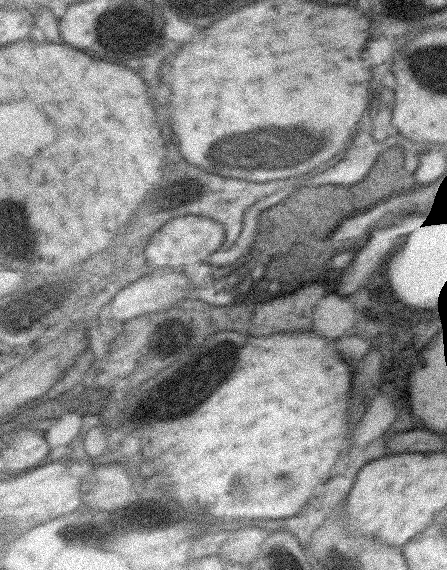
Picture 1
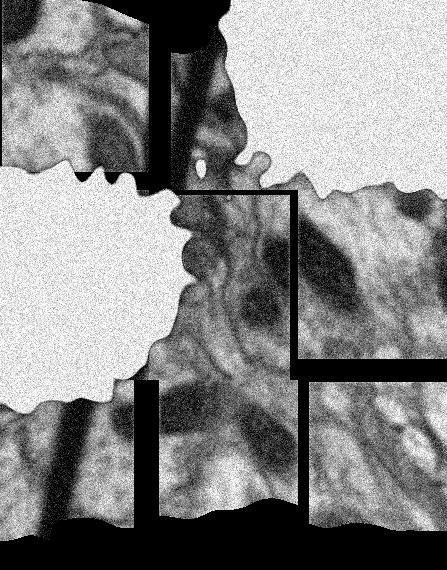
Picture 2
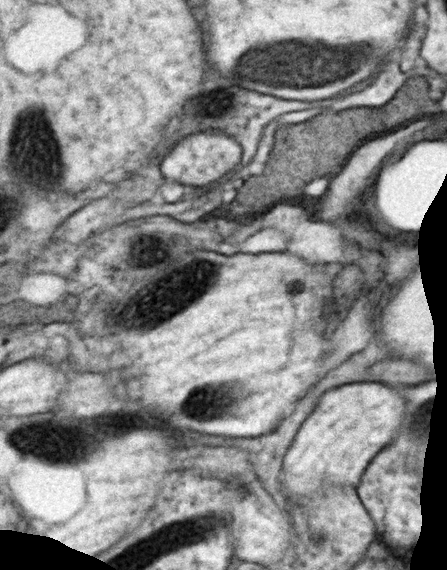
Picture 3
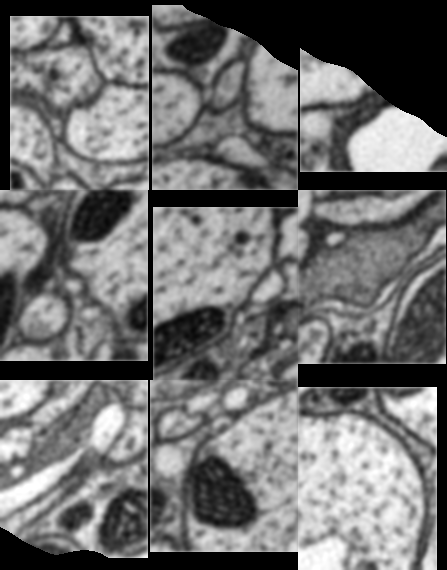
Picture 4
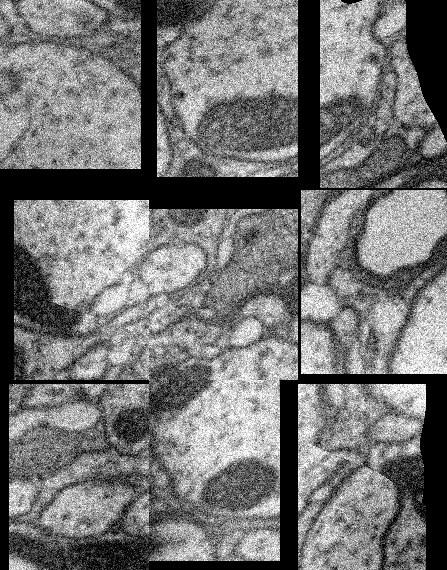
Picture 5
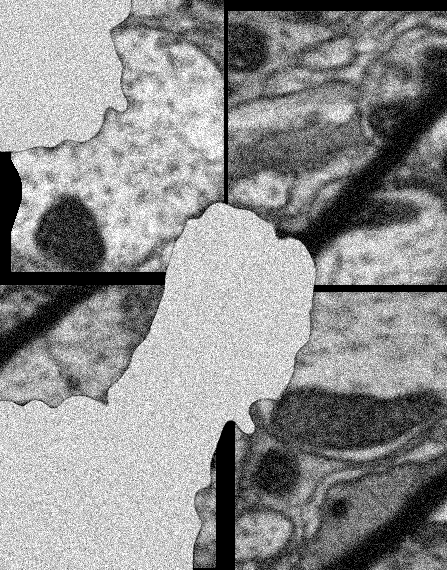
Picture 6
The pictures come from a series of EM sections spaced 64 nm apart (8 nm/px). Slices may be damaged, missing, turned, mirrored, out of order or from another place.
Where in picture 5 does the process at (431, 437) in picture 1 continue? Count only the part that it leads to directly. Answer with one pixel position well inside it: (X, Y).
(391, 429)

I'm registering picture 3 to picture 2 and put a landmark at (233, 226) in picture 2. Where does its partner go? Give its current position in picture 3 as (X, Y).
(231, 230)

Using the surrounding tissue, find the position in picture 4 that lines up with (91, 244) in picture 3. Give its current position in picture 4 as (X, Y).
(172, 402)

